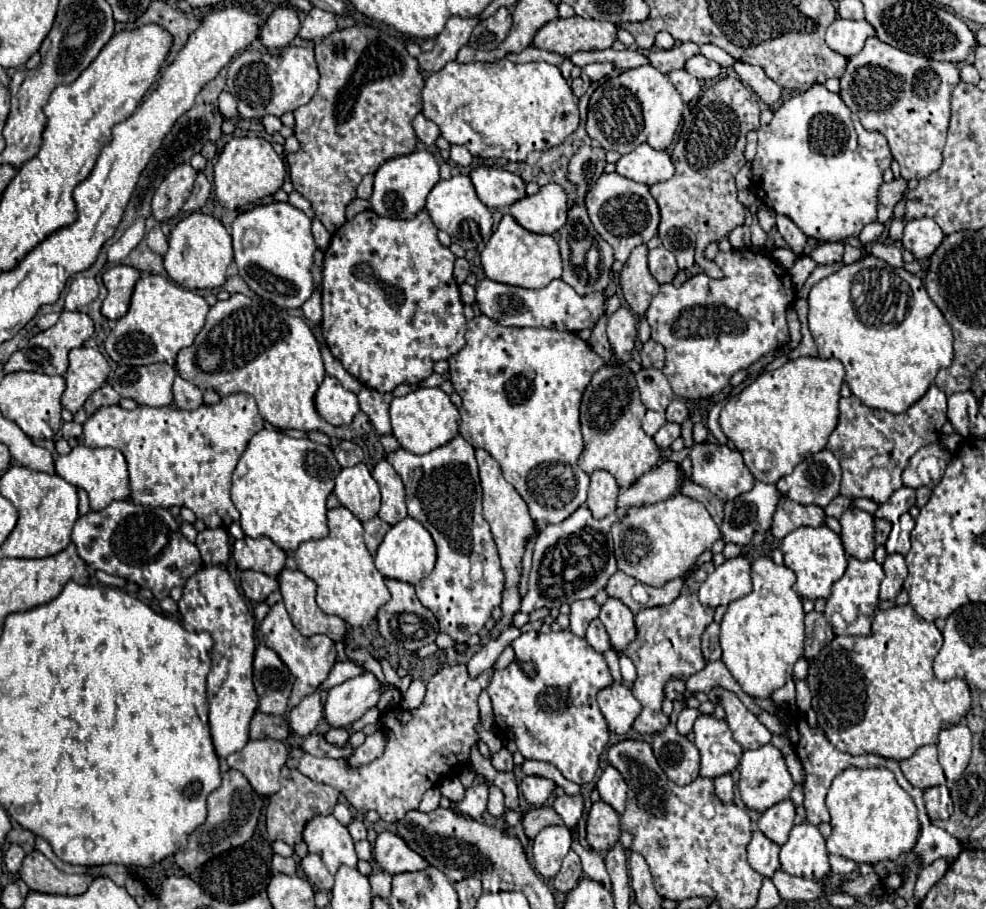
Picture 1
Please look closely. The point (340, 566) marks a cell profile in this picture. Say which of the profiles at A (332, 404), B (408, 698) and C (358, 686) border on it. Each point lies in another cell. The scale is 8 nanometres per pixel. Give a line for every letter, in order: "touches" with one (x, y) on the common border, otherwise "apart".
A: apart
B: apart
C: apart

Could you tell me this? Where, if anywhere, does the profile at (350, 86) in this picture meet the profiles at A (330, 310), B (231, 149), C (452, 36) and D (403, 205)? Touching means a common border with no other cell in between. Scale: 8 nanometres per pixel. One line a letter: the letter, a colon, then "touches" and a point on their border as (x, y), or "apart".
A: touches (339, 227)
B: touches (287, 167)
C: touches (418, 68)
D: touches (409, 153)

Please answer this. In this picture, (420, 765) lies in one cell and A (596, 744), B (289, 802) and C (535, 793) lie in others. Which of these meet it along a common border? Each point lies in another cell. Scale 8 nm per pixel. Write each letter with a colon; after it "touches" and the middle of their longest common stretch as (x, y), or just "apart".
A: touches (490, 680)
B: touches (317, 781)
C: apart

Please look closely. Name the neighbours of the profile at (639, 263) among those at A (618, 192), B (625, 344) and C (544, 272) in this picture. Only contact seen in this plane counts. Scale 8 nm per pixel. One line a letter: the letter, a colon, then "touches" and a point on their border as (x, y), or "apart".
A: touches (632, 250)
B: touches (631, 310)
C: apart

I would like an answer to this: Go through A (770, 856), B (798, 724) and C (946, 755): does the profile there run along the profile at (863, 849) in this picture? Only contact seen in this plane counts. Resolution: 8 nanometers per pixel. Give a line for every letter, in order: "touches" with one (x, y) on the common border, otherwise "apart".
A: apart
B: touches (871, 767)
C: apart

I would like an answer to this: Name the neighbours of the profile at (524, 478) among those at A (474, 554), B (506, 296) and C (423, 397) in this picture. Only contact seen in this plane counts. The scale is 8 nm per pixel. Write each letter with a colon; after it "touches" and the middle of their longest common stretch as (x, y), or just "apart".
A: touches (467, 441)
B: touches (526, 326)
C: touches (459, 421)

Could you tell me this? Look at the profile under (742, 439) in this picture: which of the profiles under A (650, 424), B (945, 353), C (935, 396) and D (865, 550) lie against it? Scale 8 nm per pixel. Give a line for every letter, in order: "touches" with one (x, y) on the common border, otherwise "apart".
A: apart
B: touches (840, 361)
C: touches (836, 424)
D: apart

